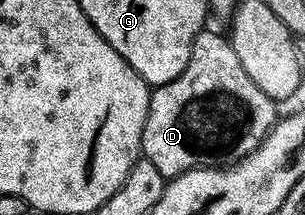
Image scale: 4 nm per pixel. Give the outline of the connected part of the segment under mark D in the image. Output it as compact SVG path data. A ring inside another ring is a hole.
M205 27L194 39L190 59L184 70L170 83L155 86L151 90L152 98L146 115L146 127L142 131L143 160L154 163L162 171L165 179L171 179L191 169L216 167L221 163L241 161L266 136L278 120L277 102L265 95L262 90L242 71L238 55L231 40L211 27Z

